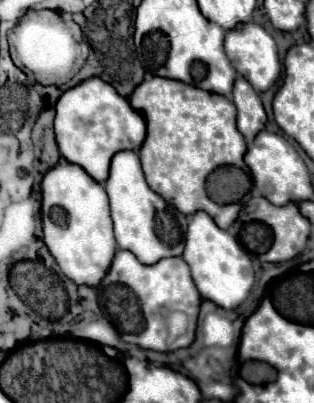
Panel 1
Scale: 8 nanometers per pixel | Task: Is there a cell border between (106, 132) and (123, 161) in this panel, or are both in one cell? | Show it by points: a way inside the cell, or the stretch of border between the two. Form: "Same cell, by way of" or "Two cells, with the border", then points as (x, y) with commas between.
Two cells, with the border (103, 184), (109, 178), (110, 164), (112, 158), (118, 152), (124, 150), (133, 150), (134, 152), (137, 152)

